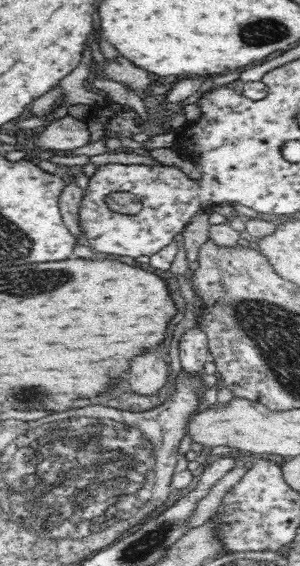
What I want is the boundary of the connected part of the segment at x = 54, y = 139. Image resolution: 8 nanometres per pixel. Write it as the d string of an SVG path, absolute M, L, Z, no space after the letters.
M67 115L44 127L42 133L36 135L30 142L30 146L66 151L84 147L88 143L90 143L90 130L87 122Z

